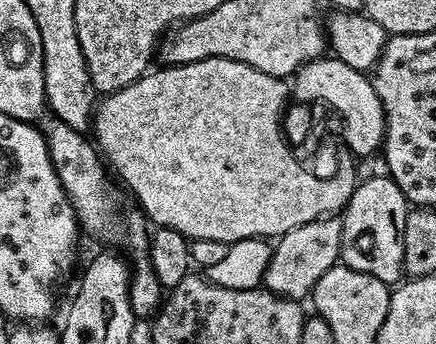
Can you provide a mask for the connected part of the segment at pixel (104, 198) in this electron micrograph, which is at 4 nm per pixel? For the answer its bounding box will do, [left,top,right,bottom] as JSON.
[42,116,162,319]

